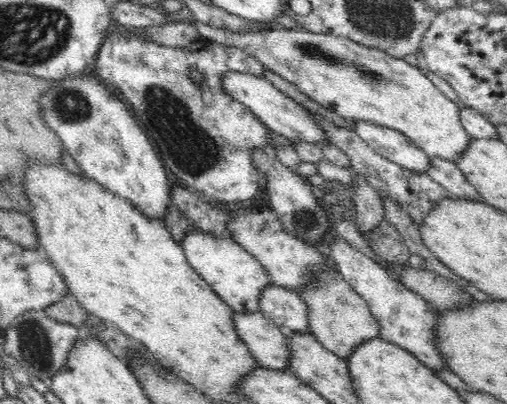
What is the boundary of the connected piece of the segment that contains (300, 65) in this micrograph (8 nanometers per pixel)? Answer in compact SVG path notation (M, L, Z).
M199 20L193 23L203 42L235 46L256 57L266 69L297 85L298 89L325 108L330 108L344 119L367 121L374 125L399 131L411 139L430 158L449 161L460 158L467 151L471 136L461 124L461 107L449 100L435 85L422 74L417 66L405 62L403 58L387 55L384 51L362 46L345 37L307 31L301 28L271 26L258 32L233 31L221 27L211 27Z

